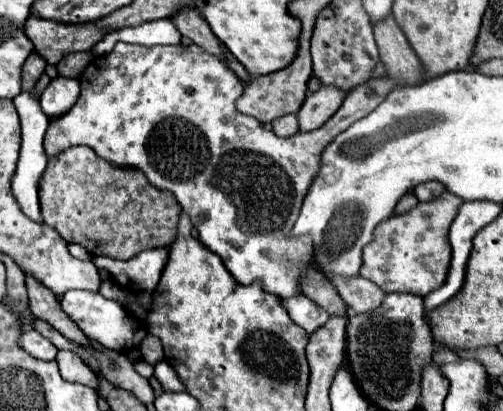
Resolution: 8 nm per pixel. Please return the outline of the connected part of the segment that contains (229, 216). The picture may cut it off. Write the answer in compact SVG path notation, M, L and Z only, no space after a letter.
M128 45L116 47L92 63L80 75L80 97L76 105L48 125L44 149L46 155L56 157L72 145L88 145L98 157L116 167L140 169L148 181L172 193L182 211L192 217L192 225L200 233L200 241L220 255L226 269L240 285L260 283L264 291L282 299L300 293L300 271L316 267L312 259L312 241L308 235L292 239L290 231L298 219L302 201L320 171L320 155L324 147L354 121L366 117L376 109L384 97L398 87L390 77L370 79L352 89L340 109L316 131L296 133L292 137L276 137L264 129L254 117L242 115L236 109L236 99L242 97L244 87L240 79L216 55L206 53L198 45Z

